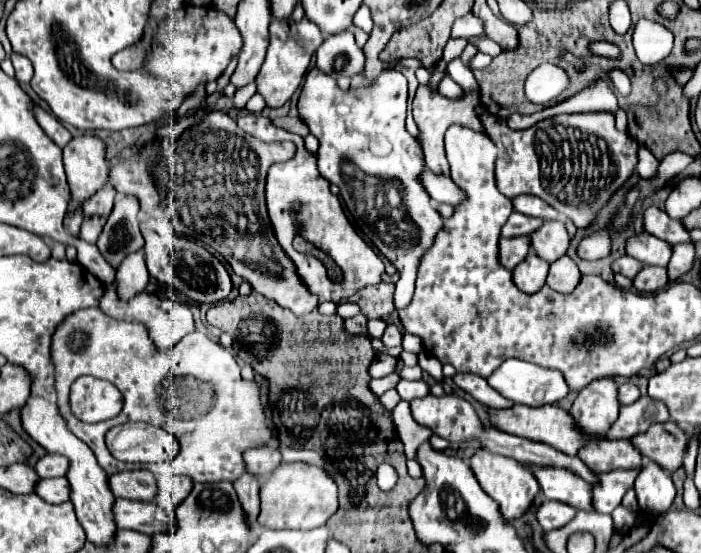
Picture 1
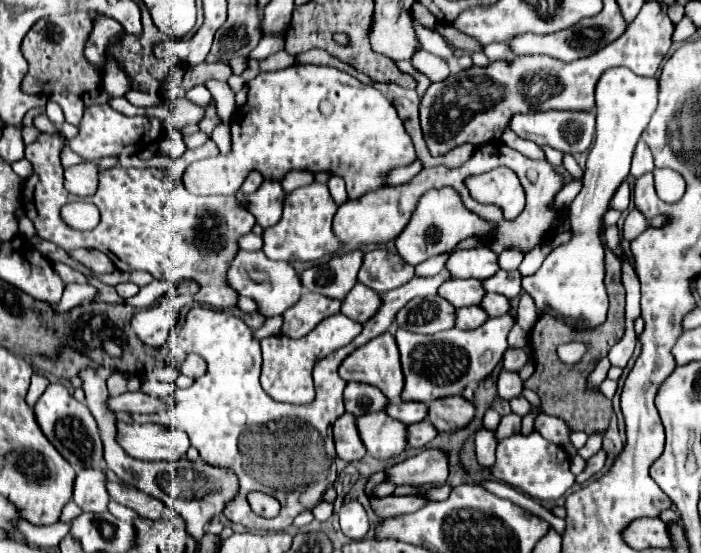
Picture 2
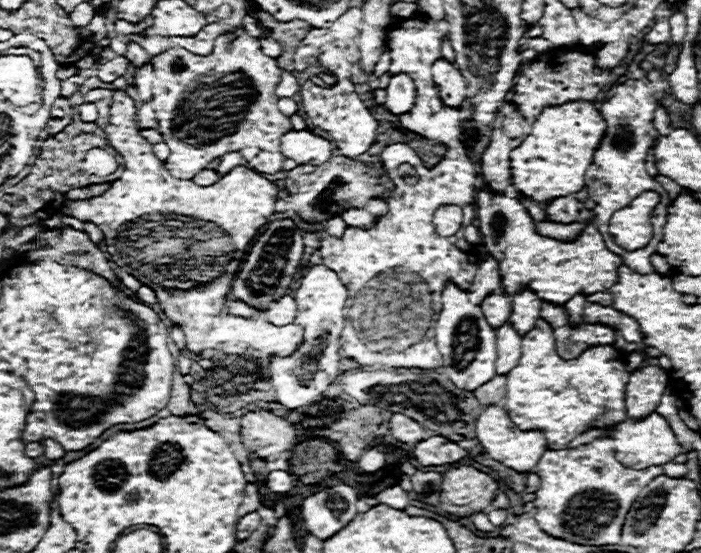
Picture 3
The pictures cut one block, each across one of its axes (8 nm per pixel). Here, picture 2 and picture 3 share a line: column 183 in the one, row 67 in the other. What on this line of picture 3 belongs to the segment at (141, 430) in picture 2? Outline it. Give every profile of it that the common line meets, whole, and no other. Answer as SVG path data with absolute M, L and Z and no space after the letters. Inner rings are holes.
M440 58L432 64L432 76L444 104L460 106L460 102L466 98L466 86L468 86L462 72L448 60Z

